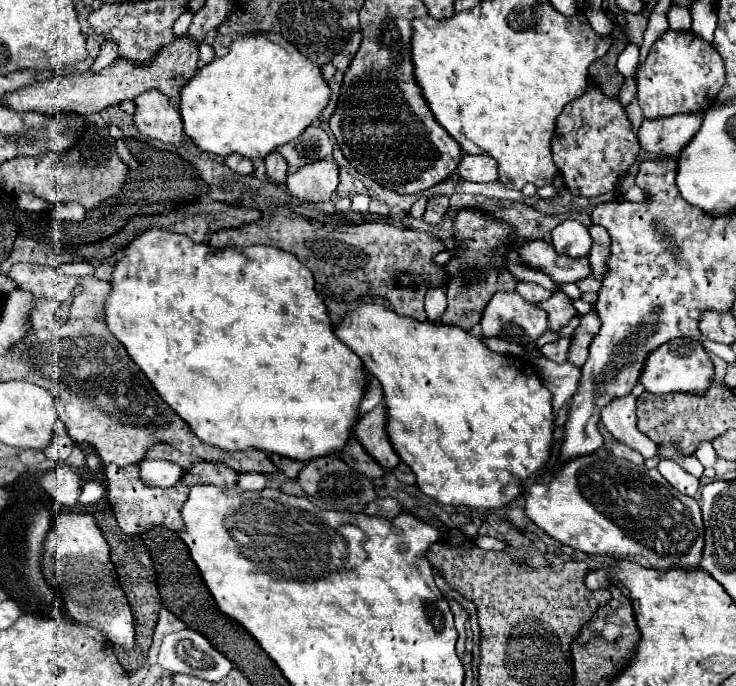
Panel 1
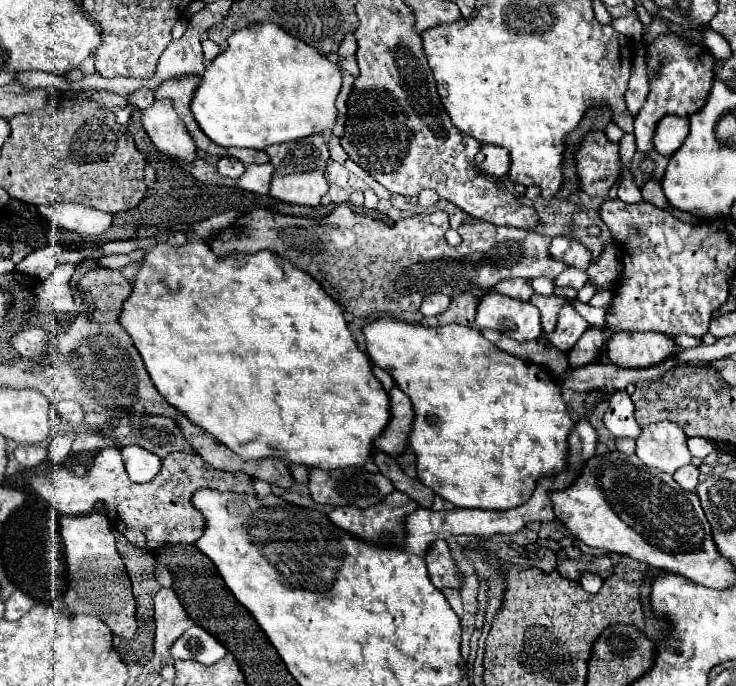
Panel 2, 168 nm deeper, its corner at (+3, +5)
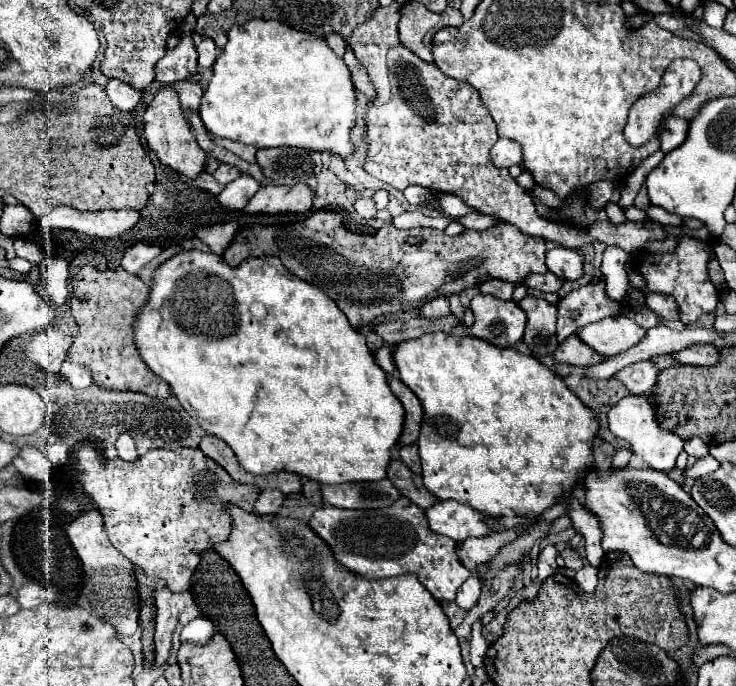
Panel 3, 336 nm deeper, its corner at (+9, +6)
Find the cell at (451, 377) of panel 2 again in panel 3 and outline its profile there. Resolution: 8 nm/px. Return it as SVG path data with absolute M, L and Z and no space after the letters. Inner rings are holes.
M423 334L419 338L399 342L393 348L393 362L399 372L399 380L413 390L413 394L419 398L423 406L423 422L421 422L421 434L417 440L421 466L423 466L423 484L431 494L435 494L439 500L455 500L465 506L471 506L479 512L483 512L491 524L493 530L505 530L513 528L517 524L527 524L535 516L539 516L543 510L551 508L559 502L559 496L563 492L569 492L583 468L593 466L593 454L591 454L591 438L597 434L597 420L593 412L581 404L581 400L565 386L565 382L547 366L539 364L537 358L519 352L517 348L511 350L499 350L499 346L487 346L487 342L479 342L479 338L471 336L453 336L453 334Z

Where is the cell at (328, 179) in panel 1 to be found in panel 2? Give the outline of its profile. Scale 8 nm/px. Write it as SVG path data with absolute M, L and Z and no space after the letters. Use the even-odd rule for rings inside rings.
M313 171L301 175L285 175L285 177L275 175L271 181L269 195L293 205L317 207L327 191L329 191L329 183L325 181L323 173Z

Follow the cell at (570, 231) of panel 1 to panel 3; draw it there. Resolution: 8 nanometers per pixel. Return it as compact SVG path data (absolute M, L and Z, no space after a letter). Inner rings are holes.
M557 246L547 252L547 268L563 280L577 280L583 276L583 254Z

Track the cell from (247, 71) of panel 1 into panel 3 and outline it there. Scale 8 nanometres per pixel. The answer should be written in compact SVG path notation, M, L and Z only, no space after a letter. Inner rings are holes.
M249 20L229 30L229 42L213 64L213 78L203 92L199 108L205 128L219 138L251 144L255 148L299 146L331 150L341 156L353 150L349 142L349 130L355 124L353 112L355 90L345 62L335 56L323 38L293 30L275 20Z

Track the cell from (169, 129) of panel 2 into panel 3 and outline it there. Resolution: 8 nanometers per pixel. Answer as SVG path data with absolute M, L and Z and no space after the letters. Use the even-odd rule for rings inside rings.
M161 88L157 92L157 96L153 98L153 102L147 106L147 110L143 114L143 128L145 128L147 146L157 154L157 158L163 164L171 166L173 170L177 170L179 174L185 174L189 178L195 178L203 170L203 166L207 162L207 154L199 148L197 140L193 138L191 128L179 106L179 96L175 90Z

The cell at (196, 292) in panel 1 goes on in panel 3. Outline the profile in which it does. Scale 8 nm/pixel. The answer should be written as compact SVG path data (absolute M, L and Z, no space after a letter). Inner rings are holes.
M179 252L173 258L159 264L151 276L151 290L147 296L147 302L143 304L143 310L139 310L135 322L133 322L133 338L137 344L137 350L143 358L143 362L149 366L153 374L169 382L171 392L177 396L181 406L191 414L205 432L219 436L225 440L235 456L239 458L239 464L251 472L251 474L271 474L275 470L287 470L305 478L311 478L321 484L341 484L341 482L375 482L387 476L387 466L391 460L391 448L397 444L401 428L403 428L403 416L405 410L401 402L393 396L389 390L385 372L375 364L371 350L365 344L365 338L351 328L345 314L335 306L323 290L303 282L301 278L295 278L285 270L285 266L275 256L259 256L259 258L247 258L237 268L227 266L221 256L213 252Z

